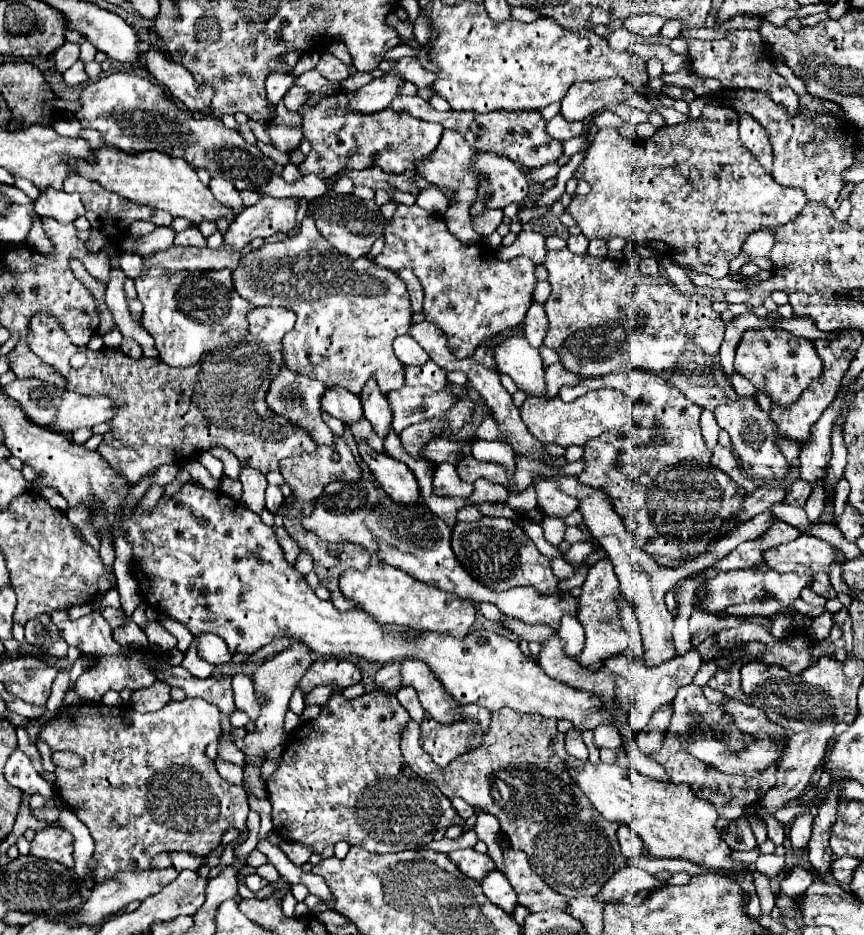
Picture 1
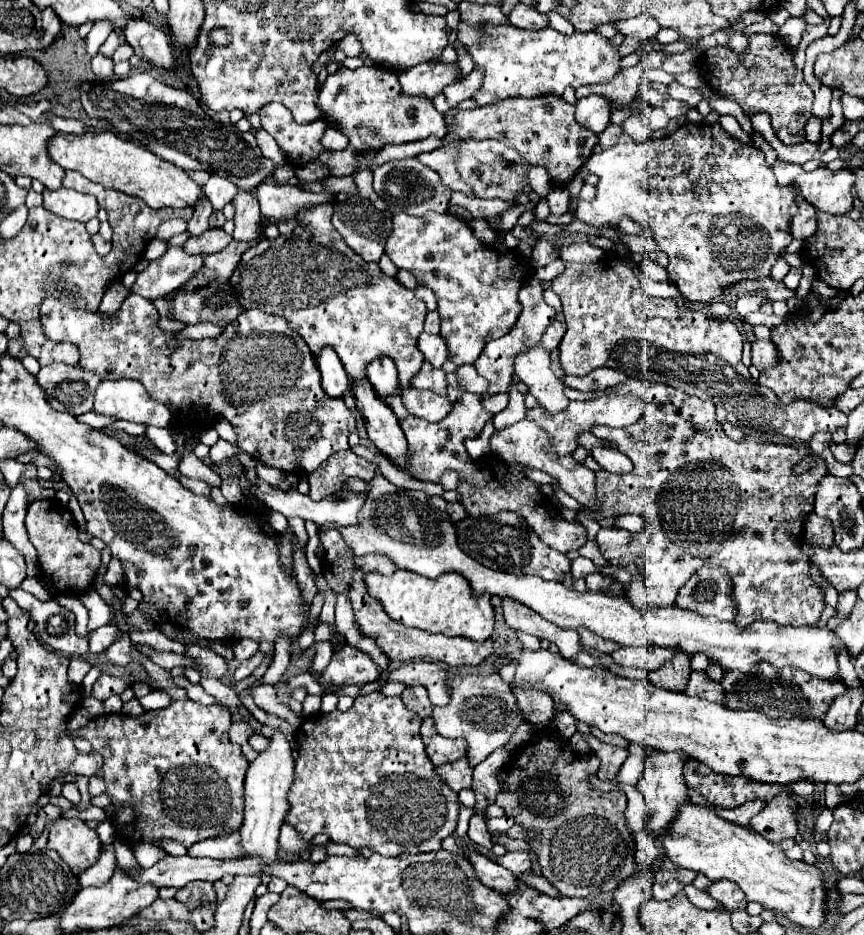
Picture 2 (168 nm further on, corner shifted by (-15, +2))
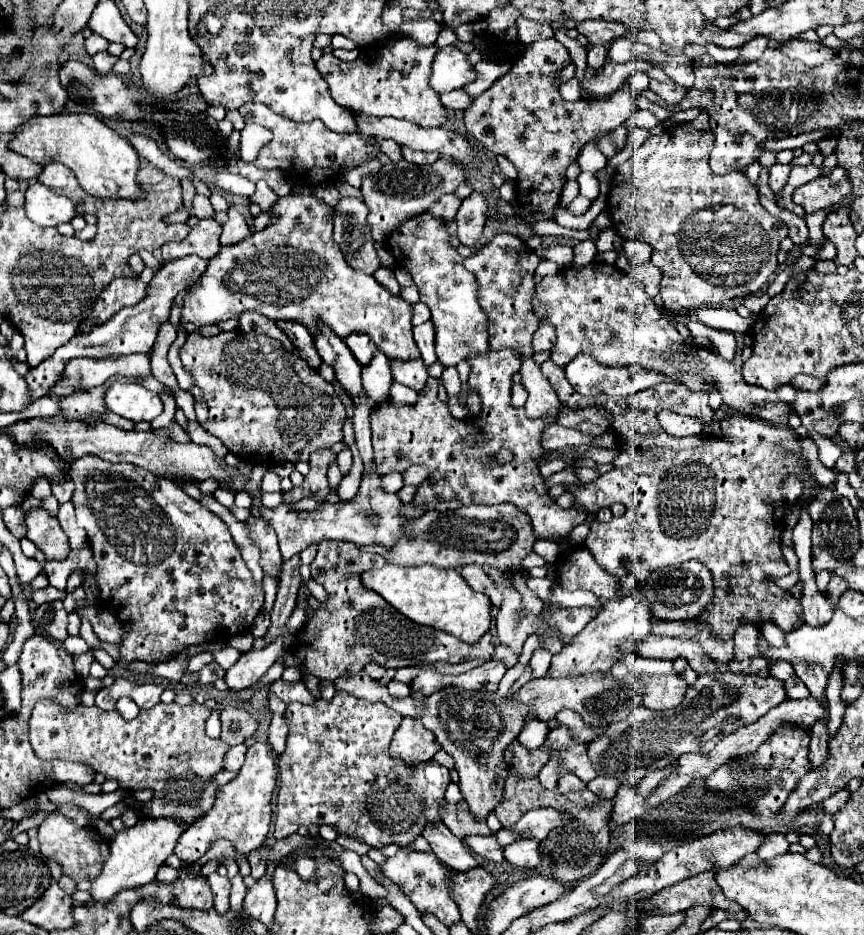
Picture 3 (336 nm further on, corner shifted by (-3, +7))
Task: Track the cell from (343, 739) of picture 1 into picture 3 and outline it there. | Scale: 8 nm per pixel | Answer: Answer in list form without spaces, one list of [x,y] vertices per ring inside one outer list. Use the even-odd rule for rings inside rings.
[[[337,691],[331,701],[317,699],[311,705],[291,703],[285,711],[289,735],[287,747],[277,759],[279,793],[277,793],[277,821],[275,839],[285,839],[297,831],[299,825],[331,825],[339,833],[363,839],[371,847],[397,843],[407,847],[417,839],[425,825],[439,819],[439,801],[449,785],[449,769],[435,761],[407,767],[389,755],[389,743],[395,729],[401,725],[401,715],[383,703],[357,699],[345,691]]]

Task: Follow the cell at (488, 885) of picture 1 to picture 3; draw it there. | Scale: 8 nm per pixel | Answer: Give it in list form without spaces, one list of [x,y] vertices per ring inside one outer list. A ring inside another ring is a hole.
[[[435,821],[435,825],[427,825],[427,829],[421,835],[427,839],[439,861],[443,861],[453,871],[469,871],[477,867],[477,861],[469,853],[467,845],[459,837],[455,837],[443,825],[443,821]]]

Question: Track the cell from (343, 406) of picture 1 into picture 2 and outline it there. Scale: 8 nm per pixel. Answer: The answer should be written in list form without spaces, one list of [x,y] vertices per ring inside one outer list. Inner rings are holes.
[[[323,350],[317,358],[317,366],[321,372],[321,386],[331,398],[343,398],[343,394],[353,392],[351,378],[343,370],[343,364],[333,350]]]

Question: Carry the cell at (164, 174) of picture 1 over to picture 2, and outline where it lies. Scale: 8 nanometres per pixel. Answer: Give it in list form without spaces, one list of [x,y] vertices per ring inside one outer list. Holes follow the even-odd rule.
[[[87,128],[87,134],[83,136],[59,132],[55,138],[51,138],[49,144],[49,156],[65,170],[79,170],[85,178],[99,182],[107,188],[121,190],[129,196],[137,196],[145,200],[151,208],[195,208],[197,200],[205,198],[203,188],[185,170],[159,158],[143,146],[121,140],[109,130]]]

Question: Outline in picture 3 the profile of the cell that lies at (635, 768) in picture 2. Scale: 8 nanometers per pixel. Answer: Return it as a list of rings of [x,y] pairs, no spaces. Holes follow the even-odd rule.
[[[603,777],[603,779],[593,779],[587,783],[587,789],[597,793],[597,797],[603,797],[603,799],[613,799],[617,789],[619,789],[619,781],[613,779],[613,777]]]

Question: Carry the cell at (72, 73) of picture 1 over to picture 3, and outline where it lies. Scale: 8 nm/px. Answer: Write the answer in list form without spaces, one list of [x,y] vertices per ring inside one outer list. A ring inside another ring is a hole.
[[[103,51],[103,53],[97,53],[97,55],[93,55],[91,57],[93,59],[93,67],[99,71],[99,73],[109,73],[111,69],[113,69],[113,65],[119,61],[119,57],[113,57],[113,55],[109,55],[107,51]]]

